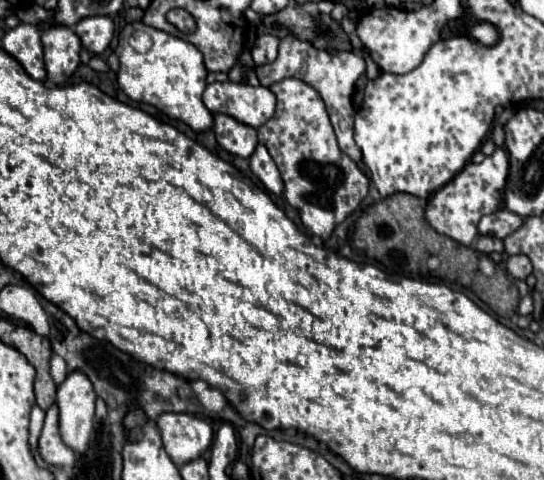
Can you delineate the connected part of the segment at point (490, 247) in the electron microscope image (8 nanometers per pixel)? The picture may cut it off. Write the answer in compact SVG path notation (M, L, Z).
M480 235L480 237L476 239L476 249L478 249L480 253L492 253L492 251L502 253L502 251L504 251L504 245L502 245L502 239L498 239L498 237Z

